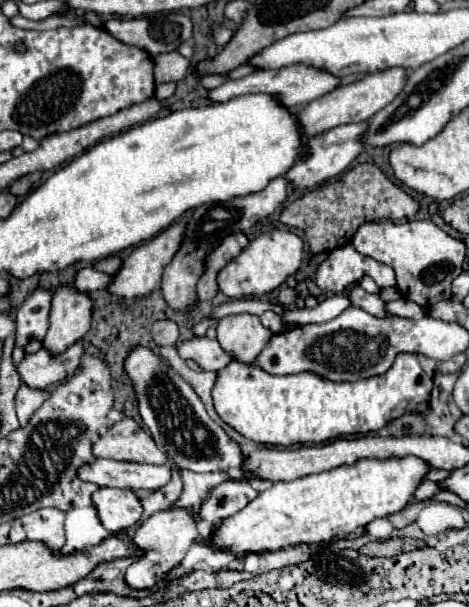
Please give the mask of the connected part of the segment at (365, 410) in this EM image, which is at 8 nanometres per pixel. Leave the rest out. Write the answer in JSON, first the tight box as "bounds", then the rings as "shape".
{"bounds":[212,354,433,446],"shape":[[[399,354],[393,366],[381,374],[357,382],[331,382],[313,372],[301,372],[293,376],[273,376],[255,364],[243,364],[233,360],[217,374],[217,382],[212,390],[215,410],[219,418],[233,426],[245,438],[257,444],[271,446],[291,446],[291,444],[321,444],[345,434],[367,434],[381,430],[387,422],[415,410],[415,406],[429,400],[433,380],[423,372],[419,358],[415,354]]]}

